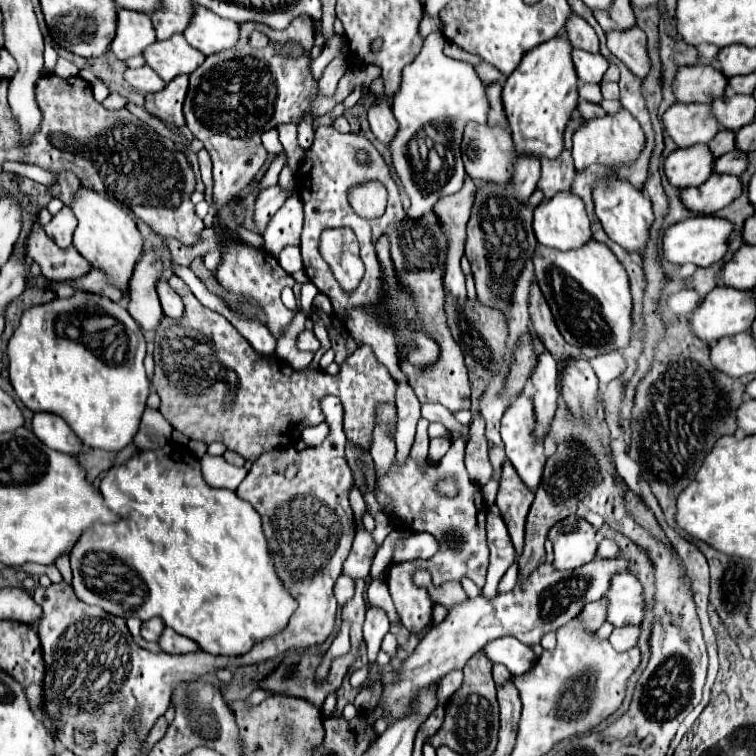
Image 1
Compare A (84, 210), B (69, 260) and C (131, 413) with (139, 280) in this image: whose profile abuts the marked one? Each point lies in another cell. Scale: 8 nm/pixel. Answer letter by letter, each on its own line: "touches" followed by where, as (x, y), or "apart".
A: touches (131, 275)
B: apart
C: touches (134, 319)

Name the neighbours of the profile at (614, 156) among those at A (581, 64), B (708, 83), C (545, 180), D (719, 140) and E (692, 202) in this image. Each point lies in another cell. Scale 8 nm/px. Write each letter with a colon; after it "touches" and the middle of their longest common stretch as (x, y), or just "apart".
A: apart
B: apart
C: touches (572, 146)
D: apart
E: apart

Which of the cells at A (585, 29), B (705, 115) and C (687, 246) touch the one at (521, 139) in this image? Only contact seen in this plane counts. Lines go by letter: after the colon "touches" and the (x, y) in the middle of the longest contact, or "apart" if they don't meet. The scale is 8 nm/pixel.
A: touches (568, 40)
B: apart
C: apart

